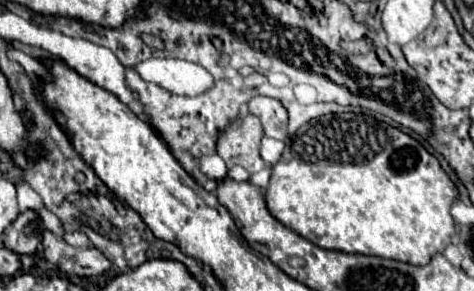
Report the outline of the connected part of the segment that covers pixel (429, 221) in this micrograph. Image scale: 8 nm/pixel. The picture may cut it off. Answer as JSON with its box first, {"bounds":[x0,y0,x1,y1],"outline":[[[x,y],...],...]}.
{"bounds":[265,113,457,265],"outline":[[[363,113],[323,115],[319,119],[311,119],[309,123],[305,123],[295,133],[295,137],[291,137],[289,145],[283,151],[283,159],[271,167],[271,179],[265,189],[265,203],[267,203],[269,213],[275,219],[279,219],[283,225],[287,225],[289,229],[299,233],[301,237],[309,239],[311,243],[315,243],[323,249],[333,249],[333,251],[343,251],[343,253],[359,253],[359,255],[375,255],[375,257],[383,257],[383,259],[405,261],[411,265],[425,265],[431,259],[431,255],[441,253],[451,243],[451,235],[455,231],[455,221],[449,215],[449,207],[455,199],[457,199],[457,189],[449,181],[445,171],[439,167],[439,161],[433,155],[429,155],[415,139],[411,139],[403,131],[399,131],[387,123],[379,123],[371,115],[363,115]]]}

